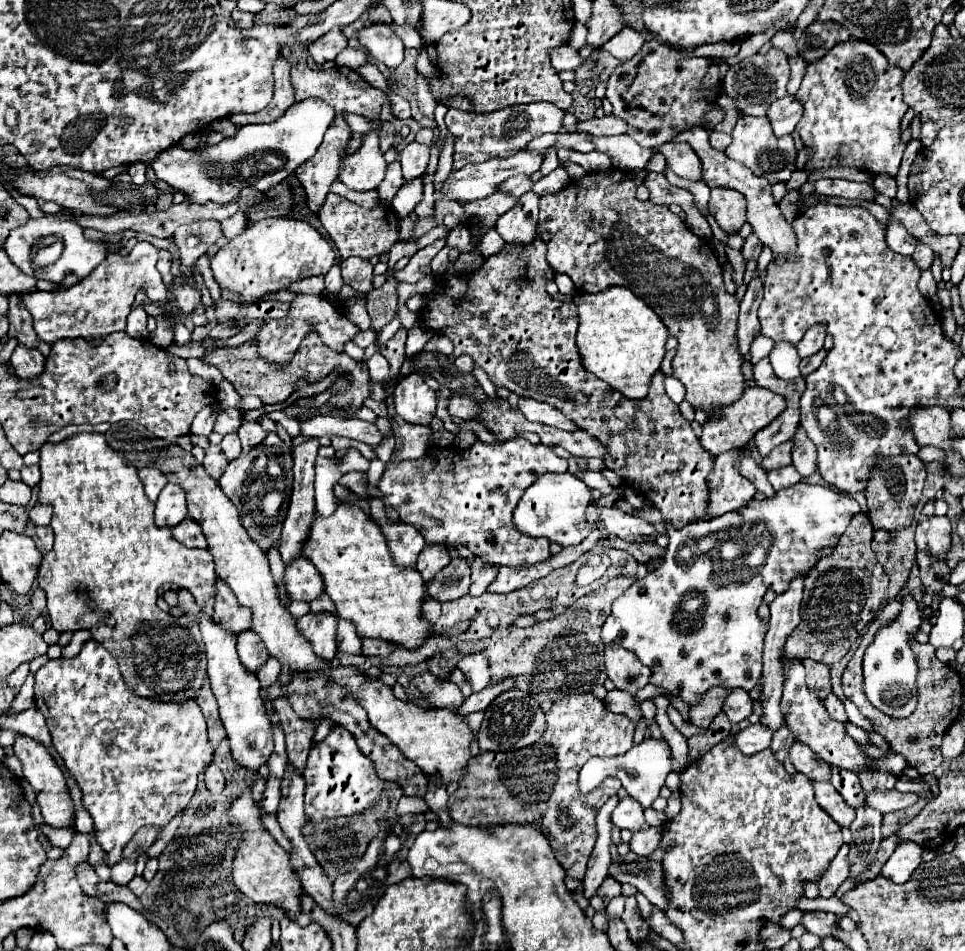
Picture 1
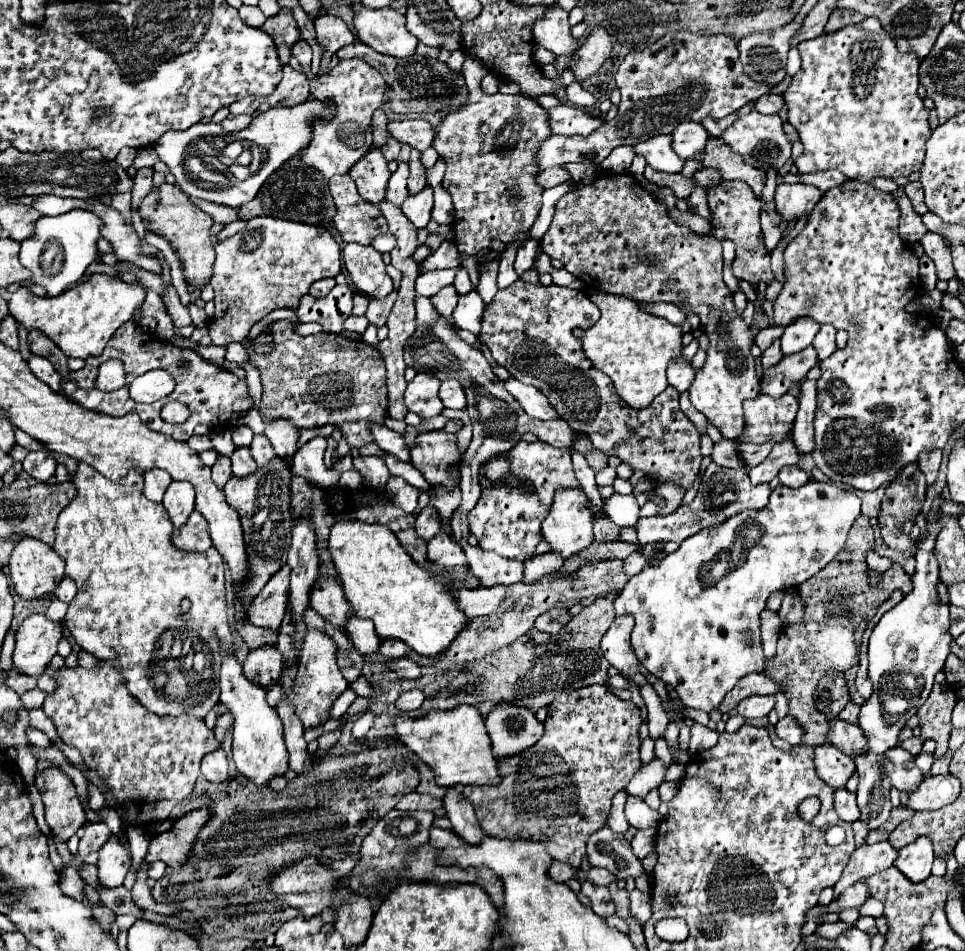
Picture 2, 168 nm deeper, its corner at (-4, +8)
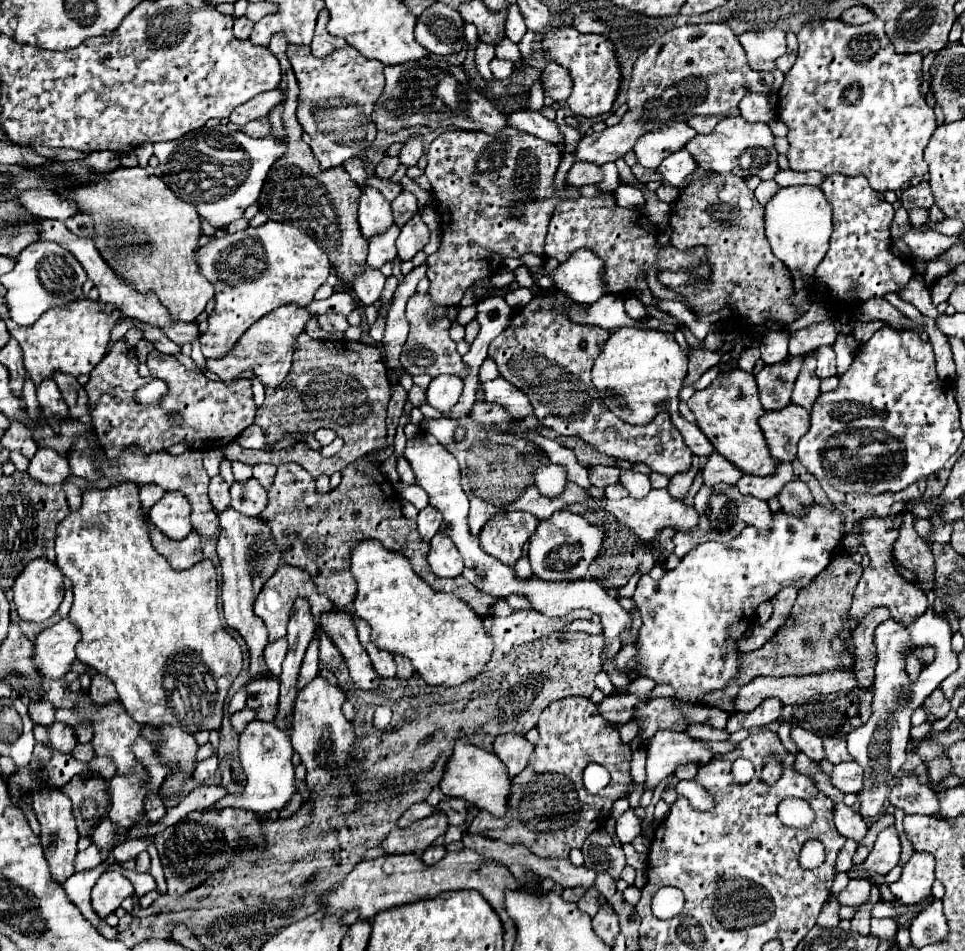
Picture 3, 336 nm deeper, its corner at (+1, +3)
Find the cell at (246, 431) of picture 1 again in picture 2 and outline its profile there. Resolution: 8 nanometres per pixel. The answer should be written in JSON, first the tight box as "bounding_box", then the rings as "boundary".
{"bounding_box":[249,435,275,465],"boundary":[[[255,435],[249,449],[251,449],[253,459],[259,465],[265,465],[267,461],[271,461],[275,457],[275,451],[273,451],[273,447],[271,447],[271,443],[269,443],[269,439],[265,435]]]}

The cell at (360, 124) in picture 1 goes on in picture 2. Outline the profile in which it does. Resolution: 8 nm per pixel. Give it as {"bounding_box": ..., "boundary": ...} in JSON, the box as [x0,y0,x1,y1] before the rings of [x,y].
{"bounding_box":[387,119,433,151],"boundary":[[[415,119],[415,121],[389,121],[387,123],[387,131],[403,143],[409,143],[411,147],[425,151],[427,147],[431,147],[433,143],[433,127],[429,121],[423,119]]]}

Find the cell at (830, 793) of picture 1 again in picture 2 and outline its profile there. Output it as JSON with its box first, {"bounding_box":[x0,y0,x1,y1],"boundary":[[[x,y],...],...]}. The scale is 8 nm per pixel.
{"bounding_box":[835,789,859,821],"boundary":[[[837,789],[835,791],[835,811],[843,821],[857,821],[859,819],[859,809],[855,803],[855,793],[847,789]]]}

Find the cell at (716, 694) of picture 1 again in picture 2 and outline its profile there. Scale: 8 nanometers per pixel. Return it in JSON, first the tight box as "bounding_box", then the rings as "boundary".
{"bounding_box":[719,673,779,713],"boundary":[[[755,673],[755,675],[747,675],[743,679],[739,679],[739,683],[725,695],[723,703],[719,705],[721,713],[729,713],[733,707],[737,707],[737,703],[749,695],[771,695],[779,691],[779,685],[769,679],[765,673]]]}

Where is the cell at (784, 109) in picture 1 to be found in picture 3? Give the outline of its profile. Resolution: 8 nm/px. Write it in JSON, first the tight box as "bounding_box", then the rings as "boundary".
{"bounding_box":[738,94,774,122],"boundary":[[[750,94],[742,98],[742,104],[738,104],[742,118],[748,122],[770,122],[774,118],[774,112],[768,106],[766,96],[762,94]]]}

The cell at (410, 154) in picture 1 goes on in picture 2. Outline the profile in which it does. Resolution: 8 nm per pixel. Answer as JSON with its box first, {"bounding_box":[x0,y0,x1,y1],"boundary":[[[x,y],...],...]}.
{"bounding_box":[409,149,427,193],"boundary":[[[411,149],[411,157],[409,157],[409,193],[417,193],[425,187],[427,183],[427,175],[425,175],[425,167],[421,163],[421,151]]]}

